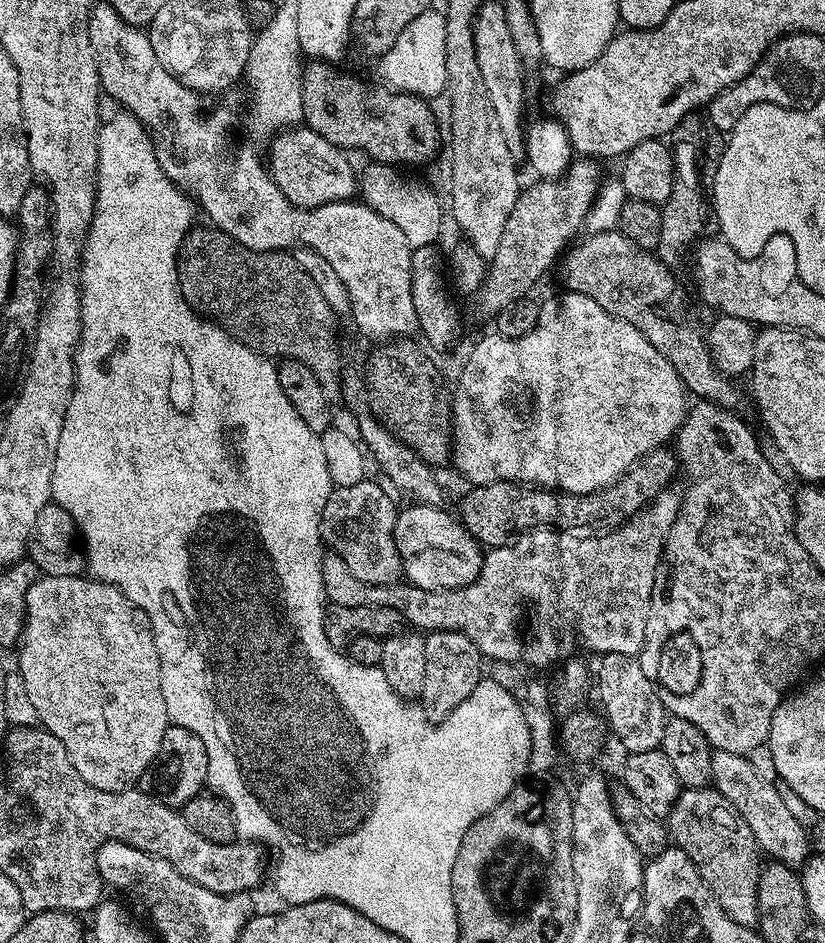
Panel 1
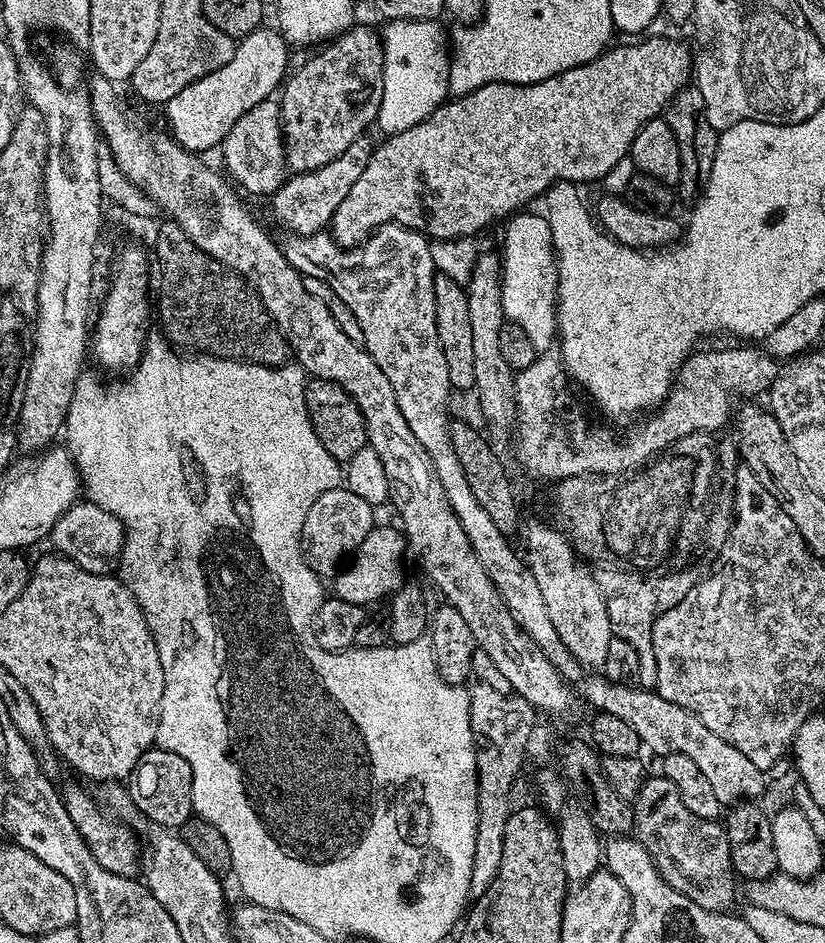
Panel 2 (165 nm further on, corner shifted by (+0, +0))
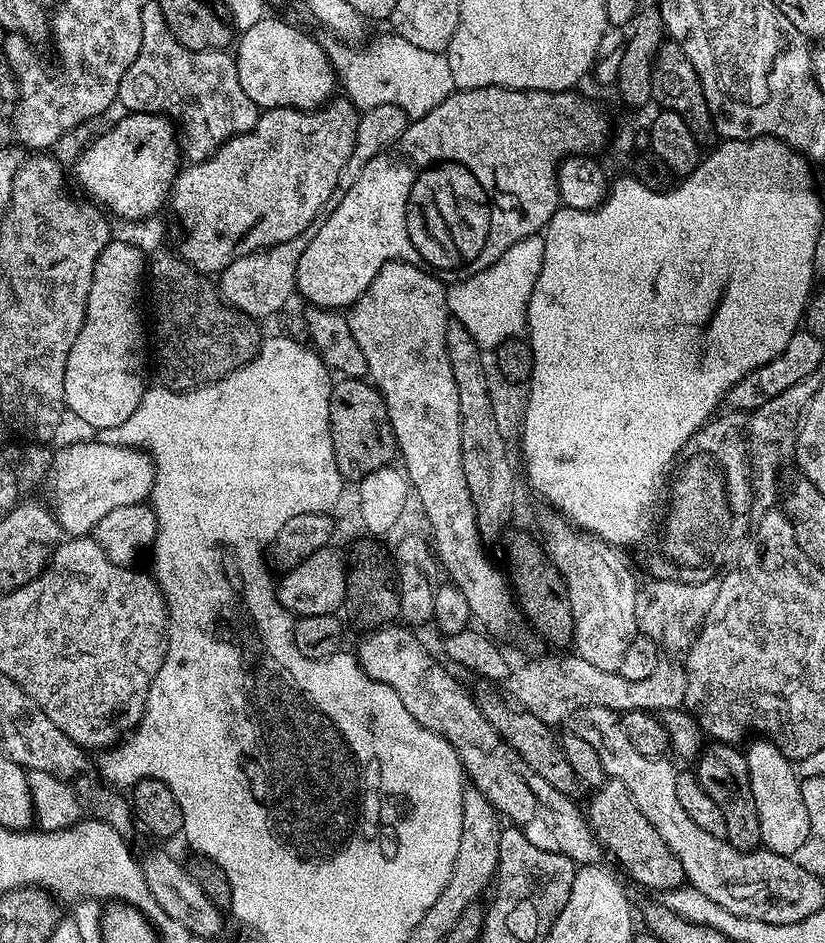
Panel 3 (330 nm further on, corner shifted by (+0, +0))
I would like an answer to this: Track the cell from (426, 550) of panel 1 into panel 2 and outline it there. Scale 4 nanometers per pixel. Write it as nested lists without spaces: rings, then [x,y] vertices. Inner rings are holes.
[[[373,526],[370,534],[366,534],[366,538],[356,547],[347,563],[337,571],[334,577],[335,599],[371,606],[375,600],[380,600],[383,596],[384,599],[391,597],[393,592],[404,587],[406,583],[406,577],[404,577],[406,537],[399,527],[380,527]]]

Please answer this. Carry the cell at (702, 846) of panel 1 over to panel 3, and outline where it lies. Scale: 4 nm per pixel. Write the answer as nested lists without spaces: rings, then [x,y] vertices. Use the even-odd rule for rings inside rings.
[[[605,782],[591,793],[592,797],[588,800],[588,808],[586,806],[586,815],[588,817],[588,825],[592,828],[592,835],[596,837],[596,841],[600,843],[601,849],[605,853],[608,852],[614,859],[620,863],[620,868],[633,880],[636,884],[641,884],[644,888],[658,888],[659,893],[665,893],[670,888],[679,888],[682,884],[682,873],[680,863],[674,858],[672,851],[666,846],[666,842],[662,842],[662,838],[654,826],[650,826],[650,822],[638,810],[638,806],[630,798],[628,791],[615,782]]]

